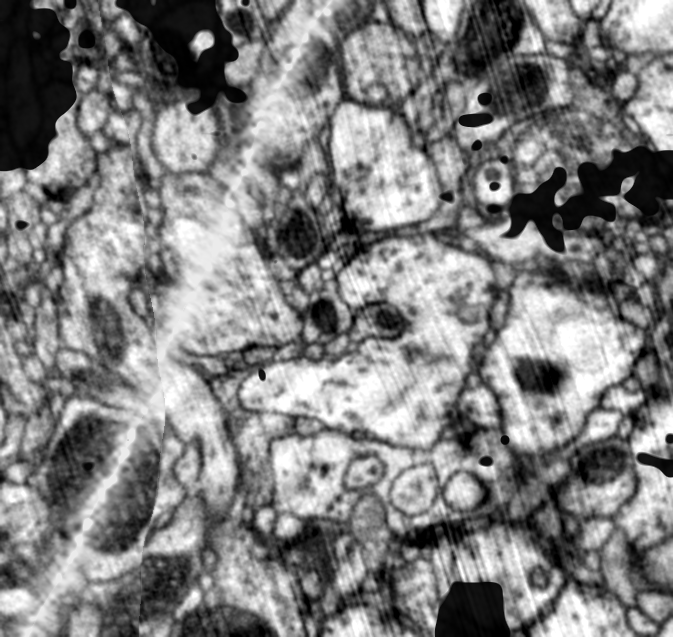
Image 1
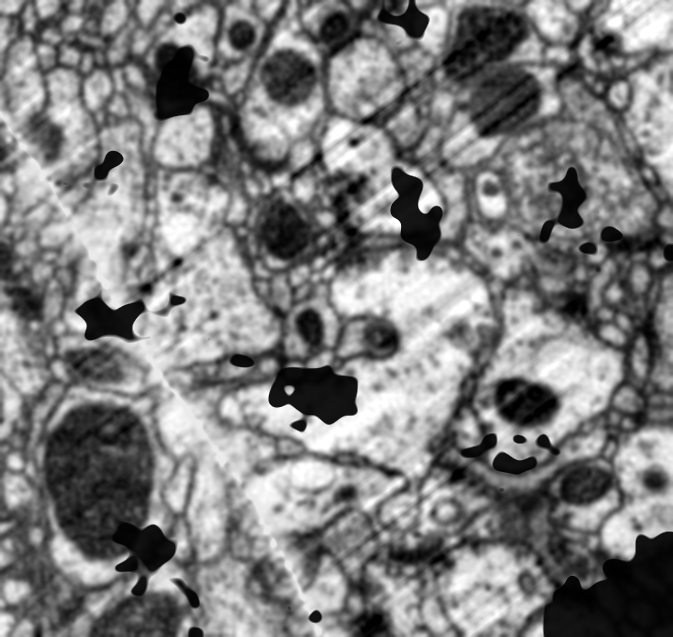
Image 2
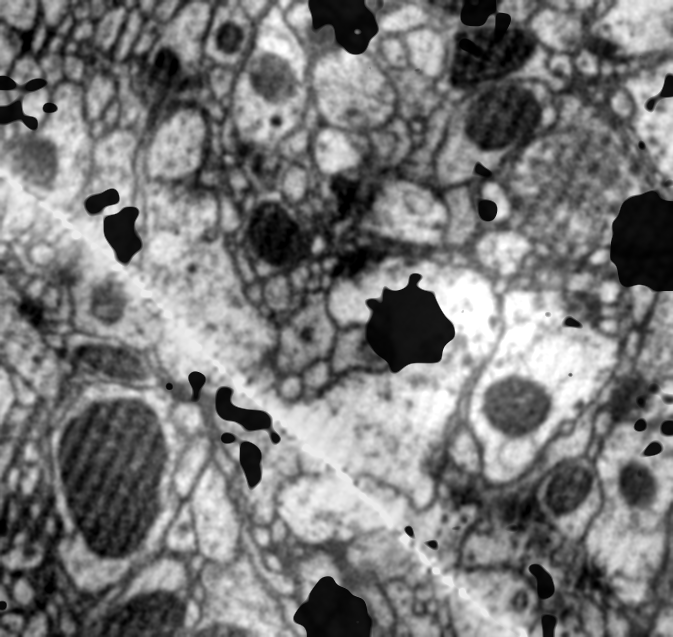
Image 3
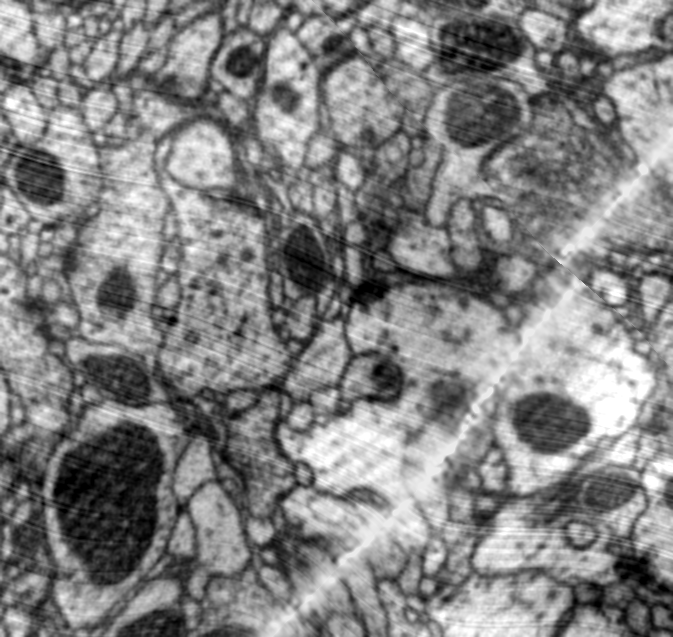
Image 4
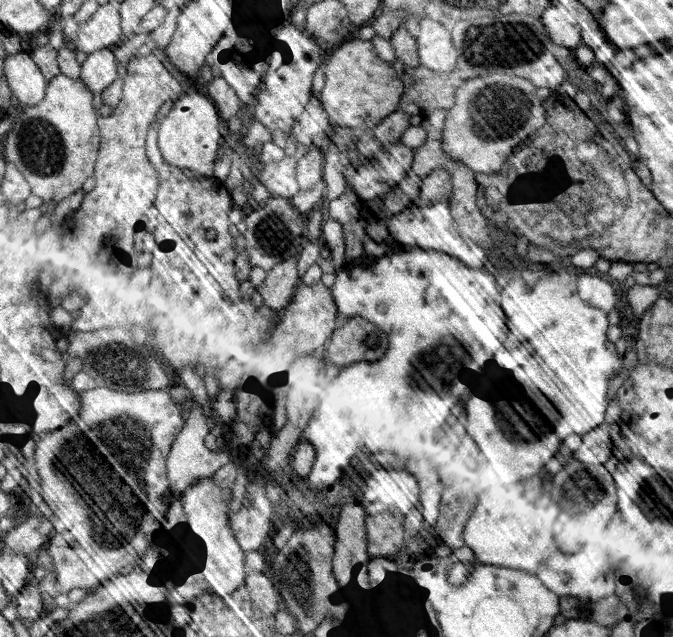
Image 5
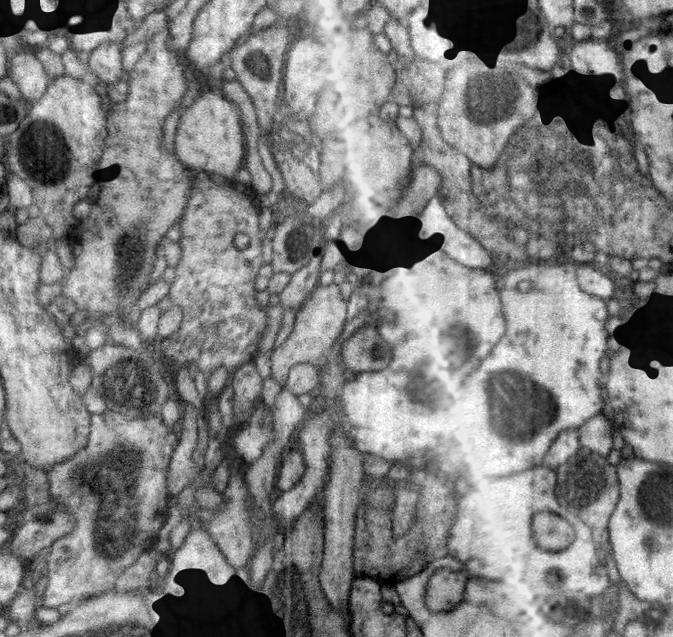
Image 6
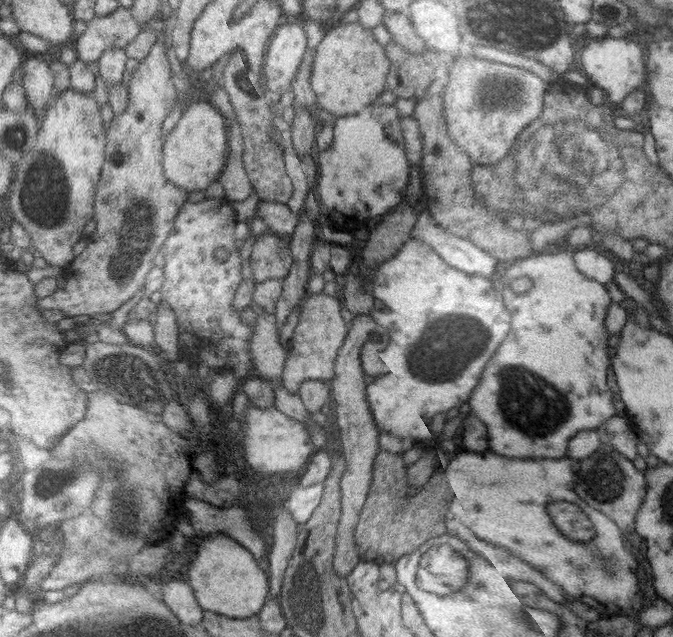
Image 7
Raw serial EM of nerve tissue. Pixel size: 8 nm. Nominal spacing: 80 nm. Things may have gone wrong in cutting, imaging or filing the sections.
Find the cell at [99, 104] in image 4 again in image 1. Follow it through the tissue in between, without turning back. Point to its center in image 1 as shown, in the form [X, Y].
[94, 109]

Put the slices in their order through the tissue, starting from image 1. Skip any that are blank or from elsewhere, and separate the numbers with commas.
1, 2, 3, 4, 5, 6, 7

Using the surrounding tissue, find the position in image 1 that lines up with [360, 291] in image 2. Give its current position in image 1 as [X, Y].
[365, 281]

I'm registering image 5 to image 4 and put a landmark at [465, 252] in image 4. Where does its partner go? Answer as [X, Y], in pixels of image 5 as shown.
[462, 225]

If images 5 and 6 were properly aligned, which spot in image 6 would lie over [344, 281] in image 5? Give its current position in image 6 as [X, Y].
[356, 291]

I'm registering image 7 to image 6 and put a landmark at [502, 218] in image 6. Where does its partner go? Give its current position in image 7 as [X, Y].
[498, 217]

